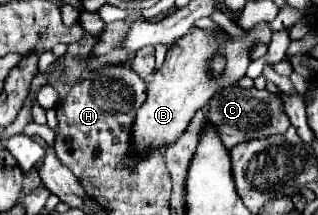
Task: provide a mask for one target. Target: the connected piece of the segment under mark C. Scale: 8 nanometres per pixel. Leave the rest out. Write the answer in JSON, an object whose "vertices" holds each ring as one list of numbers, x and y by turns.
{"vertices":[[238,86,222,88,210,100,210,110,206,112,206,118,220,130,220,138,226,148,234,148,238,142,276,136,290,128,290,120,282,110,282,94,280,92,270,94,268,90,256,90,256,88,248,88,248,90]]}

